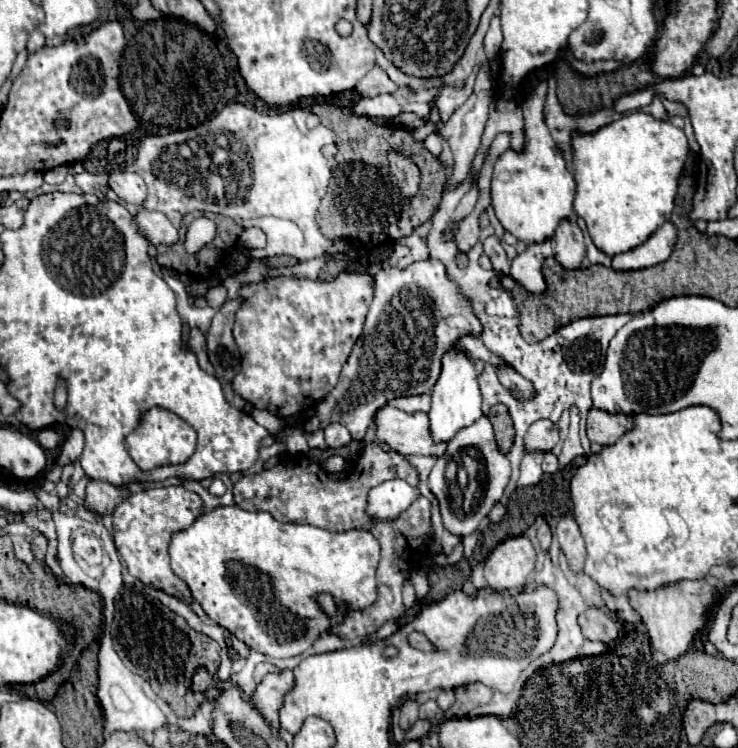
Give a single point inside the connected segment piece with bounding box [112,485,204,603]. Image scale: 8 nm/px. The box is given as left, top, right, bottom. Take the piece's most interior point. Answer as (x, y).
(143, 525)

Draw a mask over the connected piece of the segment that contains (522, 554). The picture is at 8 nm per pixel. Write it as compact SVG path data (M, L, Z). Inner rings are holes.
M526 535L510 537L496 545L484 561L484 577L496 591L522 589L532 577L536 549Z

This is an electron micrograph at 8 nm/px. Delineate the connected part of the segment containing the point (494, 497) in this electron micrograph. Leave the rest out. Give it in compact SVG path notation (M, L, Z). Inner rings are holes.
M486 415L480 417L480 421L476 421L476 425L470 425L468 429L462 429L446 447L446 453L442 457L436 459L436 465L432 467L432 473L428 477L428 489L436 495L438 505L440 505L440 515L442 515L442 523L444 529L452 535L458 537L466 537L472 535L480 521L490 513L490 509L500 501L506 485L510 481L510 461L506 459L504 453L498 451L496 439L494 439L494 431L492 425L488 421Z

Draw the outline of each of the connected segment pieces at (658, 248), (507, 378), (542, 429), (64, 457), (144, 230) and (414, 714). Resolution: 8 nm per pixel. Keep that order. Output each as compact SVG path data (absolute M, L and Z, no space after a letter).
M666 221L642 245L616 255L612 259L612 269L634 271L634 269L646 269L664 263L672 255L676 241L678 241L678 233L674 223Z
M500 367L498 369L498 379L500 383L518 399L518 401L528 401L528 399L534 399L536 397L536 391L534 391L534 385L524 379L518 371L514 371L512 367Z
M536 421L524 435L524 453L548 453L558 443L558 429L552 421Z
M72 429L70 435L68 435L68 439L66 439L64 445L62 445L62 453L60 453L60 457L58 457L58 463L60 463L60 465L66 465L66 463L76 461L76 459L80 457L82 449L84 449L84 431Z
M140 209L134 215L138 233L152 245L174 245L178 241L178 229L158 211Z
M406 699L400 707L400 727L410 729L418 721L418 707L420 703L416 699Z

